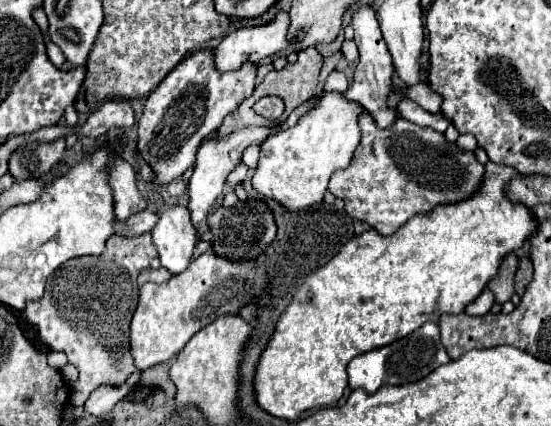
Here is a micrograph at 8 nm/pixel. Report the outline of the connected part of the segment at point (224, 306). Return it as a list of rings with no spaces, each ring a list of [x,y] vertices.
[[[208,250],[170,282],[144,284],[130,326],[130,346],[136,368],[146,370],[180,354],[188,340],[218,316],[240,316],[240,310],[268,286],[266,258],[268,256],[262,254],[254,260],[228,260]]]

